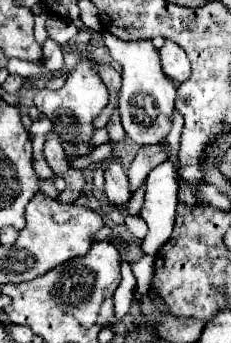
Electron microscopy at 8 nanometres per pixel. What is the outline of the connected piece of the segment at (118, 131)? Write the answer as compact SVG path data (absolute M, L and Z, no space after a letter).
M114 111L112 113L112 117L110 117L110 121L108 121L108 135L110 135L110 141L114 141L114 143L120 143L120 141L124 141L126 139L126 133L124 133L124 129L122 129L122 123L120 115L118 115L118 111Z

